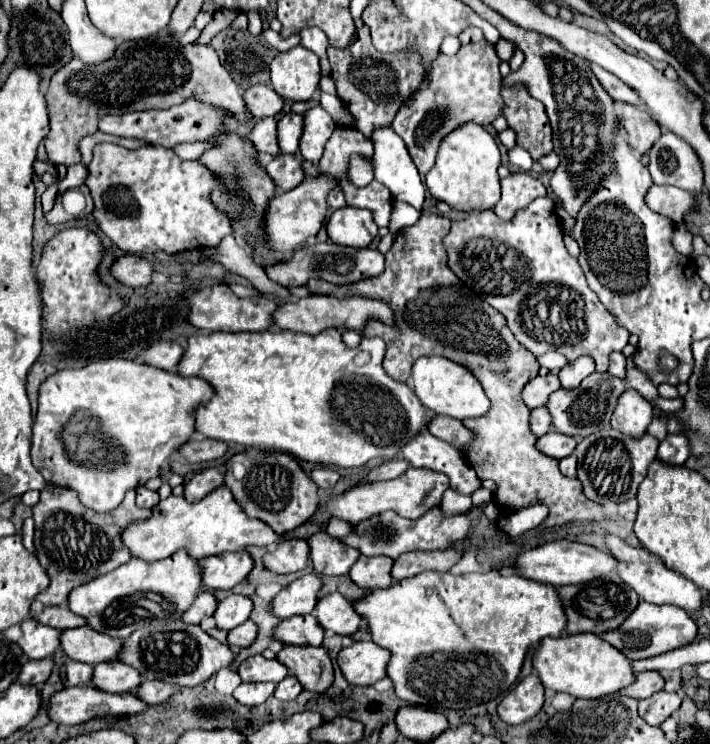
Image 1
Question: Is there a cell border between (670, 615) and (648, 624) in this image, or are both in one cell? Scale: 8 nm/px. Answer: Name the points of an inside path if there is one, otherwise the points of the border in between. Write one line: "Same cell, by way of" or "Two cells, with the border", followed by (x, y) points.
Same cell, by way of (658, 618)

